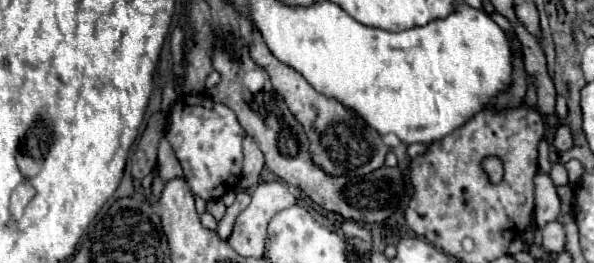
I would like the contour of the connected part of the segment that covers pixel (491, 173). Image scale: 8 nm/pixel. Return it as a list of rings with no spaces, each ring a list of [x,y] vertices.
[[[488,156],[484,162],[482,162],[482,168],[488,176],[488,180],[492,184],[498,184],[502,180],[502,172],[504,172],[504,166],[502,166],[502,160],[496,158],[496,156]]]

